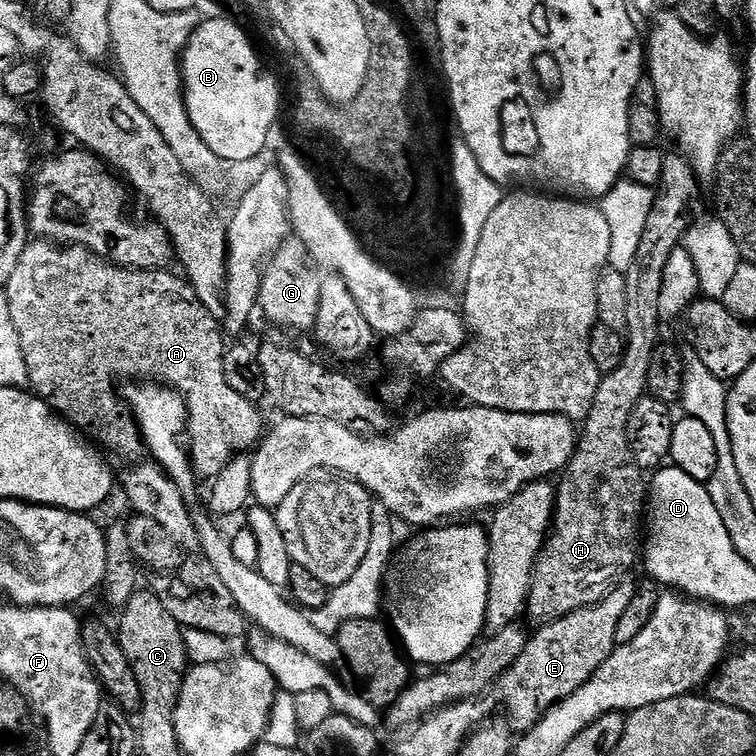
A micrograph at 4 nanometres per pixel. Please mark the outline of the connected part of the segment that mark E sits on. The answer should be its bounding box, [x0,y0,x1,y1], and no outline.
[494,583,636,733]

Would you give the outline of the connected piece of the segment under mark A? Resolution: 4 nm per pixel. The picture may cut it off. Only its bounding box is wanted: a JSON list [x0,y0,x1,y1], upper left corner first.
[6,238,266,478]

